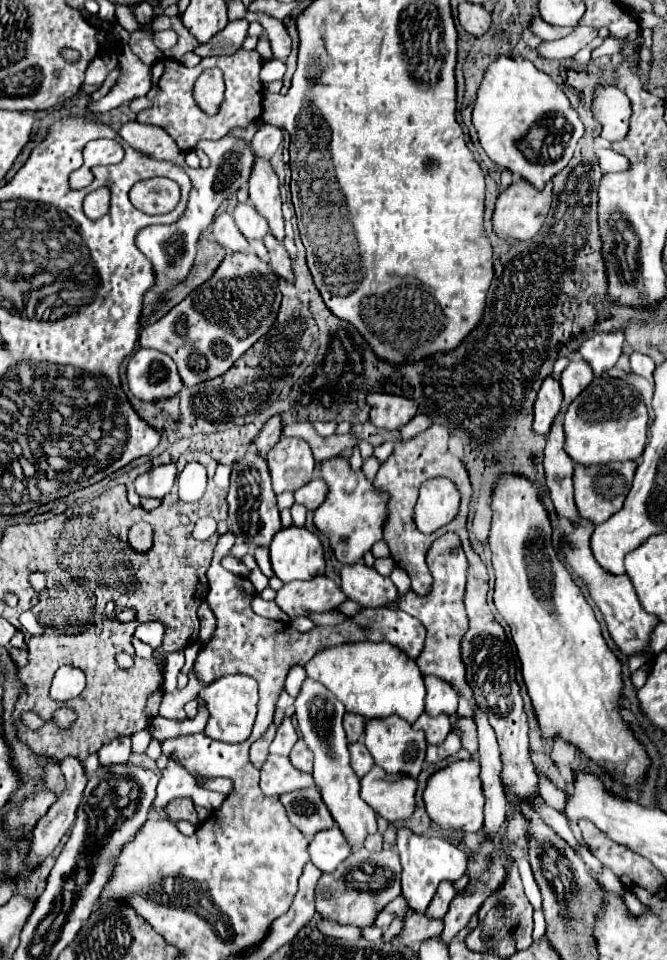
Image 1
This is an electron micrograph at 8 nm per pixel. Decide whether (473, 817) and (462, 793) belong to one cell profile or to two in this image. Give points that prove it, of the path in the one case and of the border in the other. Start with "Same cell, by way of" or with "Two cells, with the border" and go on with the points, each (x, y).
Same cell, by way of (462, 805)

